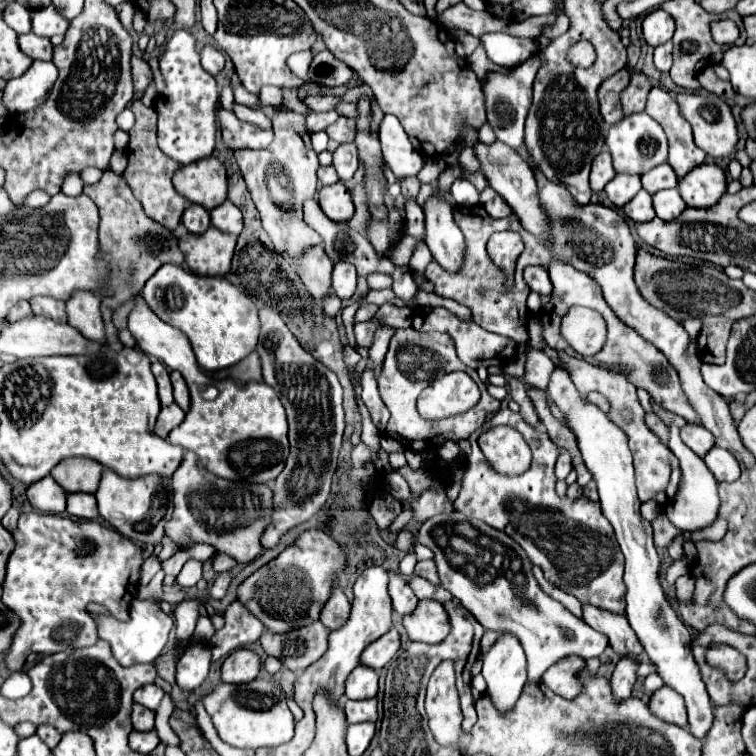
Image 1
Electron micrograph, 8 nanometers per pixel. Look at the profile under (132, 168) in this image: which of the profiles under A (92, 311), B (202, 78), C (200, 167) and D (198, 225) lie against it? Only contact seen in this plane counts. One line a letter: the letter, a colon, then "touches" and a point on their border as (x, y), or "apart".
A: apart
B: touches (158, 144)
C: touches (174, 186)
D: touches (184, 211)

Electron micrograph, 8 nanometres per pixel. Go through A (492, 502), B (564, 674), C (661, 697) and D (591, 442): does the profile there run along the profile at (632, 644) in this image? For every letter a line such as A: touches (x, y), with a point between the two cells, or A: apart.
A: touches (603, 609)
B: apart
C: apart
D: touches (634, 633)

